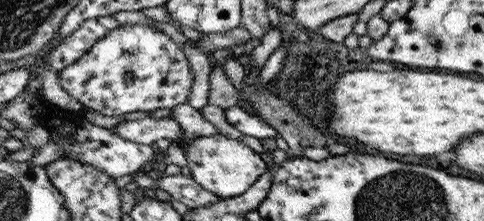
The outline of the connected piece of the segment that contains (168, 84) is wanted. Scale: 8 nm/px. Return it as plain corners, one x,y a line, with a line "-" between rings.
118,25
94,42
78,60
57,73
60,87
81,103
83,111
123,115
131,111
171,109
187,103
192,71
180,47
154,25

